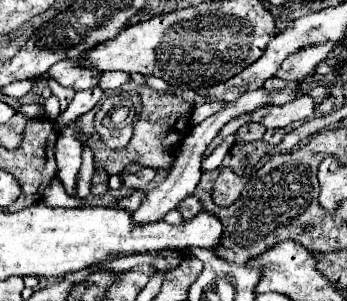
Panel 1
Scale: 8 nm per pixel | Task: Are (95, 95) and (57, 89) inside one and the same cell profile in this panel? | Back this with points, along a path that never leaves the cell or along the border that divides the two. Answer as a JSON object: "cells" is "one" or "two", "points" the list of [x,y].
{"cells":"two","points":[[62,112],[72,102],[72,98],[76,94],[75,91]]}

